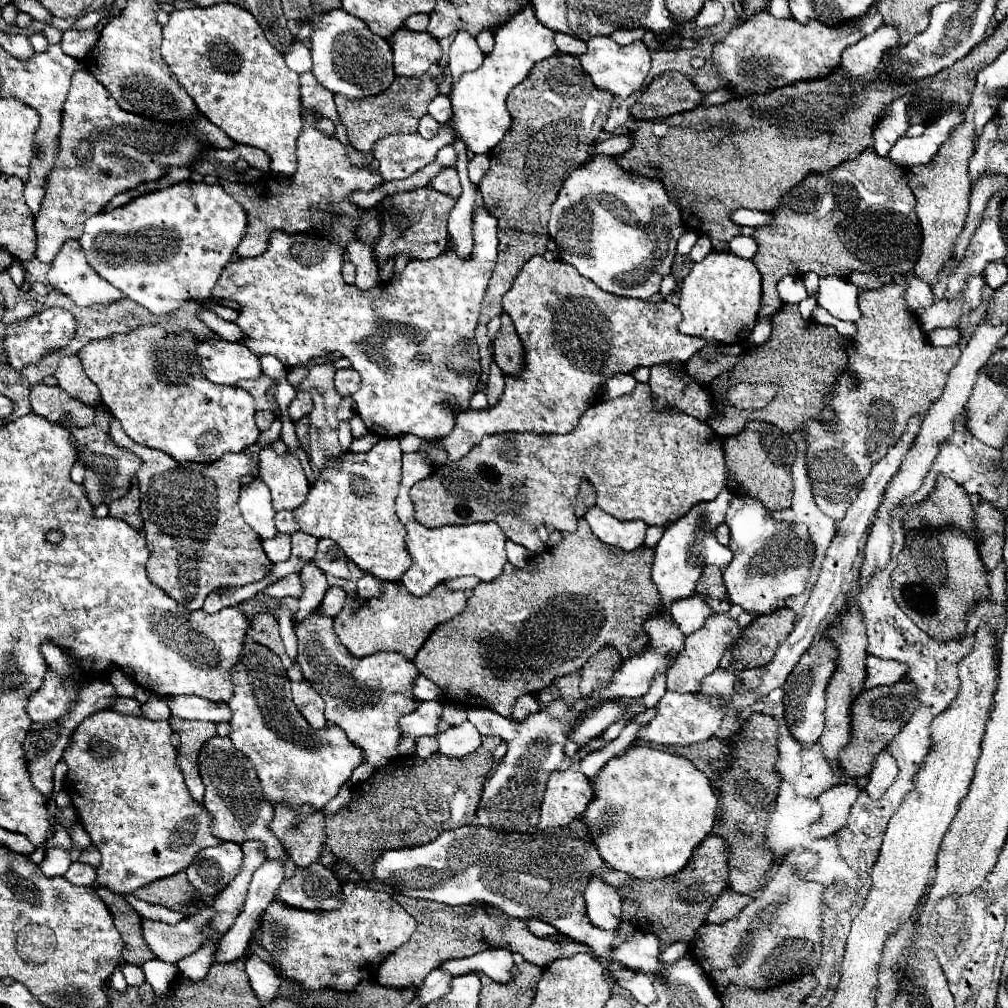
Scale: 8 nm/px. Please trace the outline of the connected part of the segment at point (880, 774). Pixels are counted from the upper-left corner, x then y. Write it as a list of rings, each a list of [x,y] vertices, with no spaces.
[[[881,751],[881,753],[875,757],[873,771],[869,773],[869,783],[867,783],[867,793],[869,793],[869,797],[871,797],[871,799],[881,799],[883,793],[895,783],[897,773],[899,773],[897,761],[895,761],[887,751]]]

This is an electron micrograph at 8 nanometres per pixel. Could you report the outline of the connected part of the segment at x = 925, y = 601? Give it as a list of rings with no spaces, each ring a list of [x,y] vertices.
[[[931,529],[929,537],[921,531],[907,533],[905,549],[899,553],[897,563],[899,565],[891,575],[895,601],[919,629],[937,641],[963,637],[971,605],[991,597],[985,577],[987,571],[983,569],[977,545],[959,529]]]

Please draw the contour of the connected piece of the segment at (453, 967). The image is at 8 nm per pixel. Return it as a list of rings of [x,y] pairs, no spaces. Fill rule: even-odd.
[[[495,947],[495,949],[485,949],[477,955],[471,955],[467,959],[451,959],[439,965],[449,975],[465,975],[465,973],[487,973],[493,981],[509,981],[511,971],[513,971],[513,953],[507,947]]]

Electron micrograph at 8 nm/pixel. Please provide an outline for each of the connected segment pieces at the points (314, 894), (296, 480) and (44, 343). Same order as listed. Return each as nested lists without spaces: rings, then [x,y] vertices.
[[[321,863],[297,869],[293,879],[283,881],[283,901],[297,909],[335,909],[339,907],[341,881]]]
[[[273,449],[259,453],[259,479],[269,487],[275,511],[297,509],[305,503],[309,483],[305,471],[293,453],[279,457]]]
[[[47,309],[41,313],[35,313],[27,319],[15,321],[11,325],[5,327],[5,353],[7,353],[7,361],[9,365],[13,365],[17,371],[25,369],[27,365],[37,365],[43,357],[47,357],[53,351],[59,351],[63,347],[69,345],[69,341],[73,339],[77,331],[77,321],[75,317],[65,311],[65,309]]]

